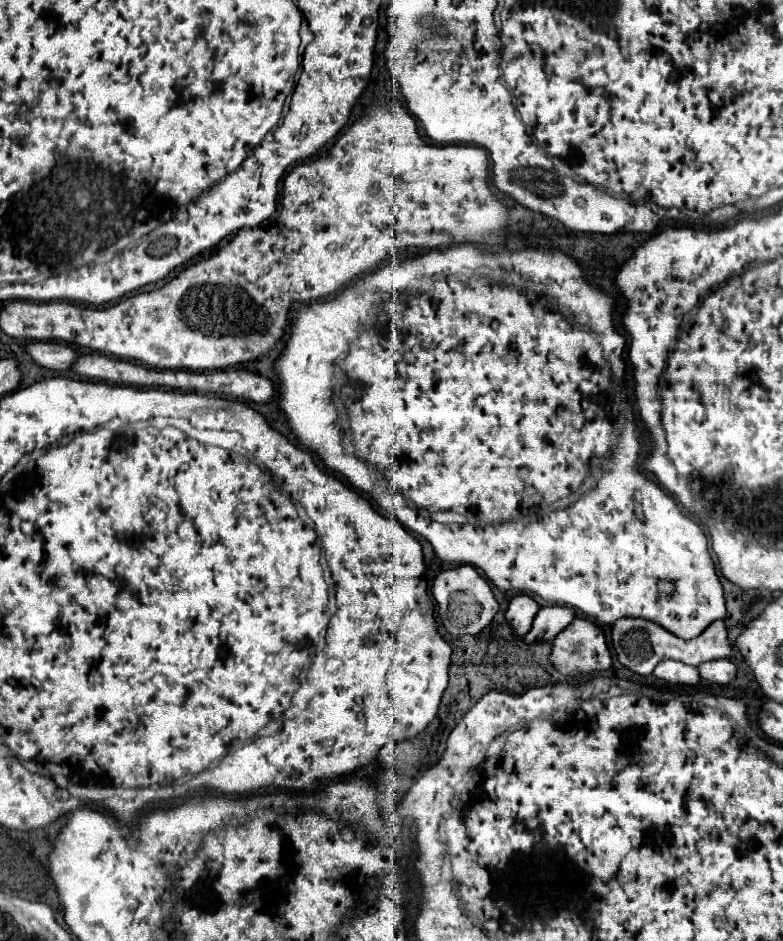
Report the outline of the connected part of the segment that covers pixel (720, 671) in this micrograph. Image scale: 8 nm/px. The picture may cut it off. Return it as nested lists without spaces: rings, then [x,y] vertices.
[[[716,659],[698,665],[698,673],[704,681],[716,683],[716,685],[726,685],[736,677],[736,667],[728,659]]]

